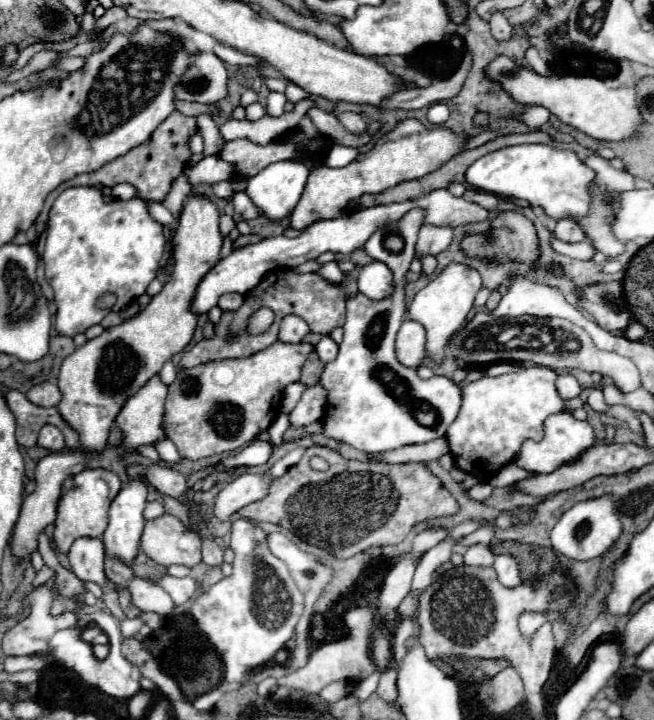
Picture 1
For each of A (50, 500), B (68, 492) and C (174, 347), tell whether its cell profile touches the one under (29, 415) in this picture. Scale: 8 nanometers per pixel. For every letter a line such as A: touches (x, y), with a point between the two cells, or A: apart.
A: touches (72, 450)
B: apart
C: touches (69, 426)

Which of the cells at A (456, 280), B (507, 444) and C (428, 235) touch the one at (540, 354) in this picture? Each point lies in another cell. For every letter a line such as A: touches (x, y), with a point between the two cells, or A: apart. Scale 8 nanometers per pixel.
A: touches (452, 337)
B: touches (541, 366)
C: apart

